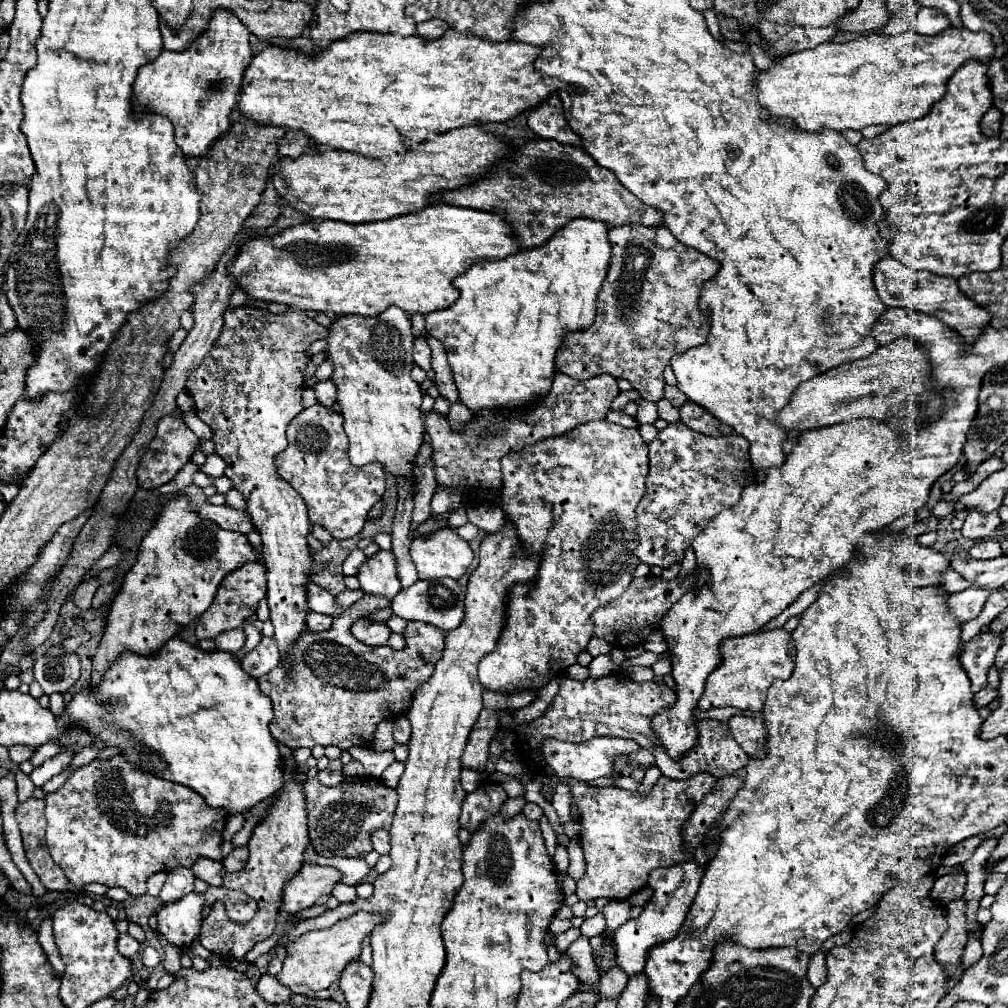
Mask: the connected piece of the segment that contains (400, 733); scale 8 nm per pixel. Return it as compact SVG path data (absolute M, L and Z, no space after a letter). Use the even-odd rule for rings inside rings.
M395 718L393 722L393 734L395 734L395 742L397 744L407 744L411 738L411 726L407 718Z

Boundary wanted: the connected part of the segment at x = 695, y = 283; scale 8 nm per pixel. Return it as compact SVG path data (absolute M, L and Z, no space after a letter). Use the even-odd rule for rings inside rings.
M641 224L619 226L611 228L607 238L611 242L611 262L601 292L597 294L597 318L593 326L589 326L587 330L567 334L555 358L555 366L559 372L577 380L587 380L599 374L625 378L631 382L633 390L637 390L641 398L659 402L663 398L665 386L663 370L671 362L671 358L687 352L693 346L705 344L709 324L707 314L699 310L699 296L703 284L711 280L719 270L719 262L701 254L695 248L681 244L665 226L659 228L647 228Z

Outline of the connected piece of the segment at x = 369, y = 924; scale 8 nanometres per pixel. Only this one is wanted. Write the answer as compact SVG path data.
M355 912L349 918L339 920L331 928L313 930L313 932L303 934L295 942L287 944L289 956L285 958L283 970L277 974L277 978L281 980L281 984L291 988L293 994L309 994L309 992L329 988L333 982L337 982L341 978L341 972L349 962L359 960L361 942L365 940L365 936L369 936L373 932L373 928L377 924L383 924L387 918L389 918L389 914Z

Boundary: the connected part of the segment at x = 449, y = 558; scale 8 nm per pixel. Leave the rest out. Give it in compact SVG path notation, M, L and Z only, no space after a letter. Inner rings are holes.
M445 528L429 538L413 540L411 560L417 566L421 580L443 576L459 580L473 562L473 550L455 530Z

